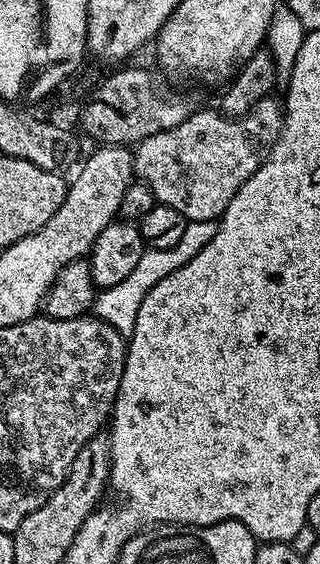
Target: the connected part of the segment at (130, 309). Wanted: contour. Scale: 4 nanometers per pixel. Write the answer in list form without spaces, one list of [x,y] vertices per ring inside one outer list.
[[[218,221],[188,222],[185,236],[181,236],[181,240],[173,244],[173,248],[144,249],[141,261],[134,266],[133,272],[129,272],[129,276],[125,276],[125,280],[112,286],[106,286],[96,293],[93,307],[94,317],[109,324],[117,333],[129,336],[137,324],[137,312],[141,308],[141,300],[145,300],[145,296],[149,296],[151,289],[156,284],[161,284],[161,280],[169,276],[169,272],[177,272],[181,264],[189,264],[189,260],[193,260],[193,256],[197,256],[197,252],[201,252],[201,248],[205,248],[209,240],[213,240],[218,227]]]

